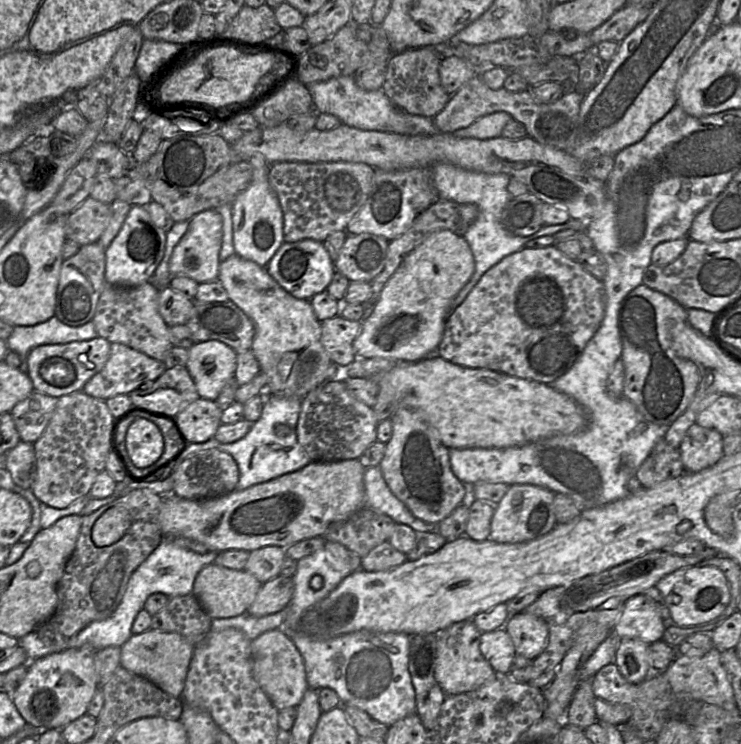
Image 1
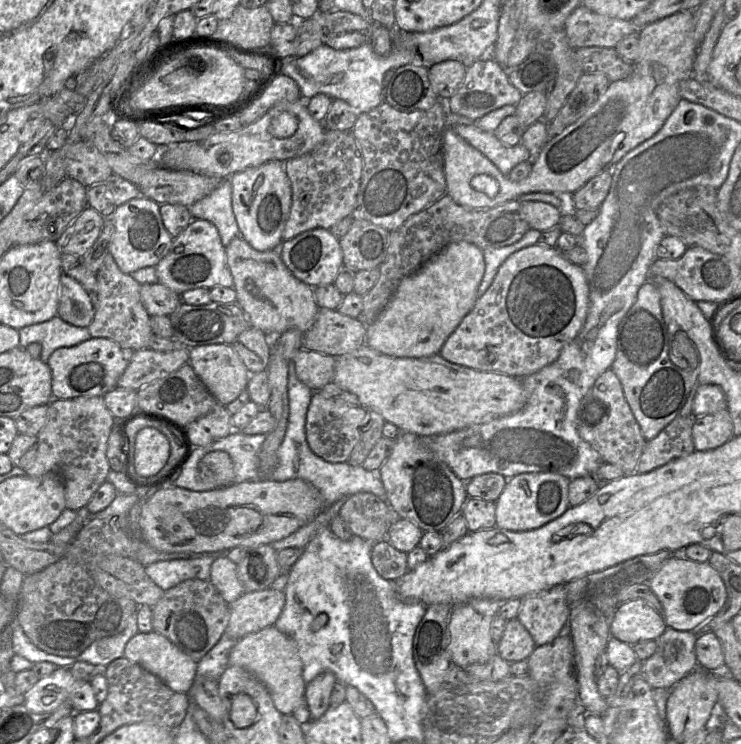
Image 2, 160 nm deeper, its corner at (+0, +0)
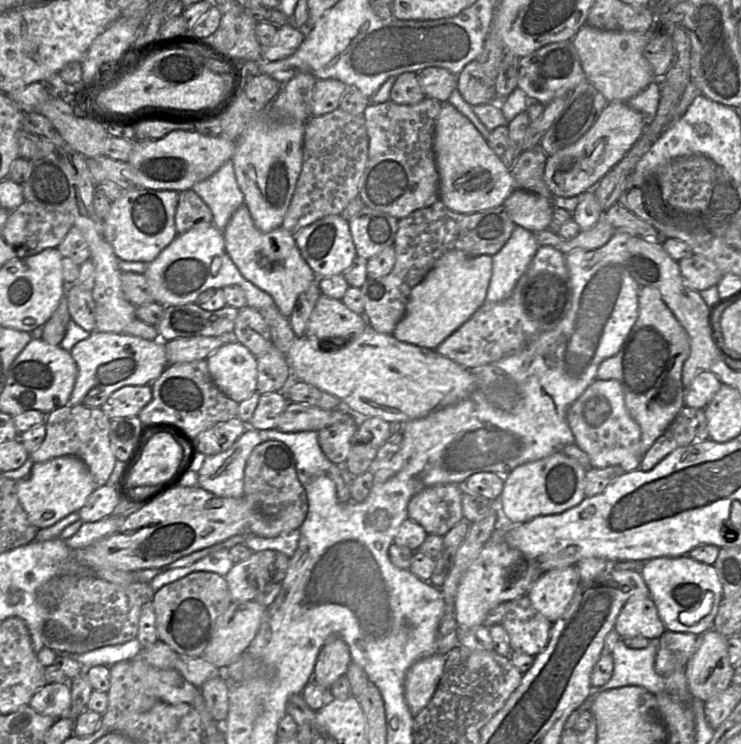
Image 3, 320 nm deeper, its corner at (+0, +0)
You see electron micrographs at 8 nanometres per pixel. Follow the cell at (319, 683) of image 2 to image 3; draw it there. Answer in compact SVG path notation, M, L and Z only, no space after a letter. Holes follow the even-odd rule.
M338 636L331 637L318 654L312 679L330 690L337 679L346 675L351 662L346 642Z

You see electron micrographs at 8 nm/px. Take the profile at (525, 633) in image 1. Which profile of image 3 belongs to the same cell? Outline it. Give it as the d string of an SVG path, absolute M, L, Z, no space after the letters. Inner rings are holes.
M575 566L543 572L527 592L534 608L552 624L569 606L578 586Z

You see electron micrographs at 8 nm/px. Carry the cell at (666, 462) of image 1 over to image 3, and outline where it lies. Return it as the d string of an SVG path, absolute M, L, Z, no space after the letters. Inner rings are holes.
M684 406L665 432L644 453L639 469L649 471L677 447L708 438L705 410Z

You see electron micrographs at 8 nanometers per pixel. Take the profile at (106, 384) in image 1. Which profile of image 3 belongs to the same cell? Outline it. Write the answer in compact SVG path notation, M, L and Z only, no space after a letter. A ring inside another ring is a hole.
M234 331L219 336L178 338L165 343L168 365L207 359L219 347L236 341Z

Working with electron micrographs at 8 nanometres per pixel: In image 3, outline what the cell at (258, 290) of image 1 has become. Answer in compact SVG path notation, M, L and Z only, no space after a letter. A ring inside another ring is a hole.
M242 204L231 216L223 231L225 248L242 276L269 294L281 314L289 317L301 293L316 280L316 274L302 257L295 237L283 227L270 232L260 231L246 204Z

